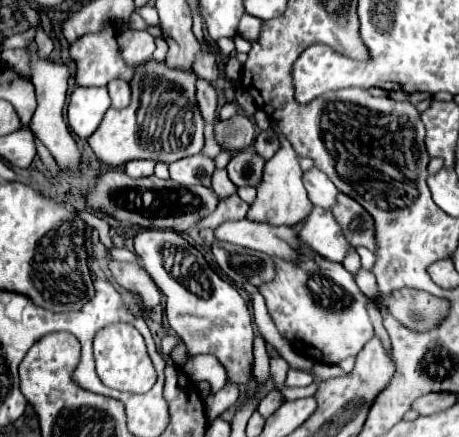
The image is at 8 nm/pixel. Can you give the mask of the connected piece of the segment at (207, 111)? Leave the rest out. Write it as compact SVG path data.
M205 79L197 81L197 101L199 101L199 107L201 107L203 119L205 121L215 121L219 95L217 95L217 89L213 87L211 81L205 81Z

